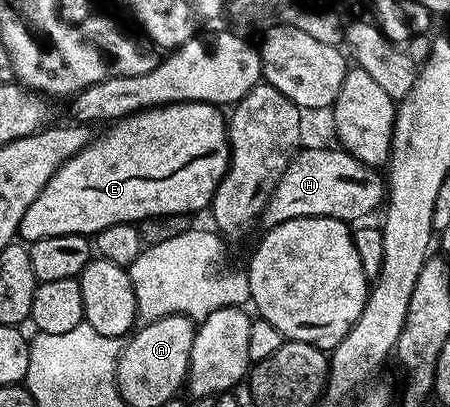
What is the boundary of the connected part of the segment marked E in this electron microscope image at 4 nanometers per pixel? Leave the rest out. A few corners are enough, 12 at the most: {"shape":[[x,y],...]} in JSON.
{"shape":[[173,102],[69,158],[23,243],[205,211],[223,111]]}

